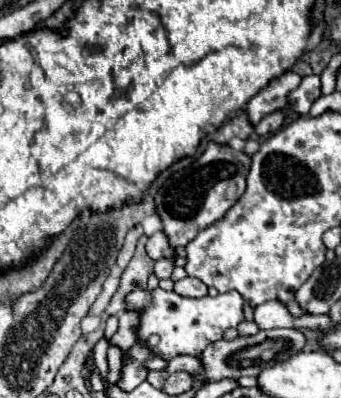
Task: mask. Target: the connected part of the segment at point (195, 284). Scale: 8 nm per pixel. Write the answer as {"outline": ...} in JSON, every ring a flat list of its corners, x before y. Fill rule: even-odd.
{"outline":[[185,277,175,283,175,291,185,297,203,297,207,293,207,285,197,277]]}

